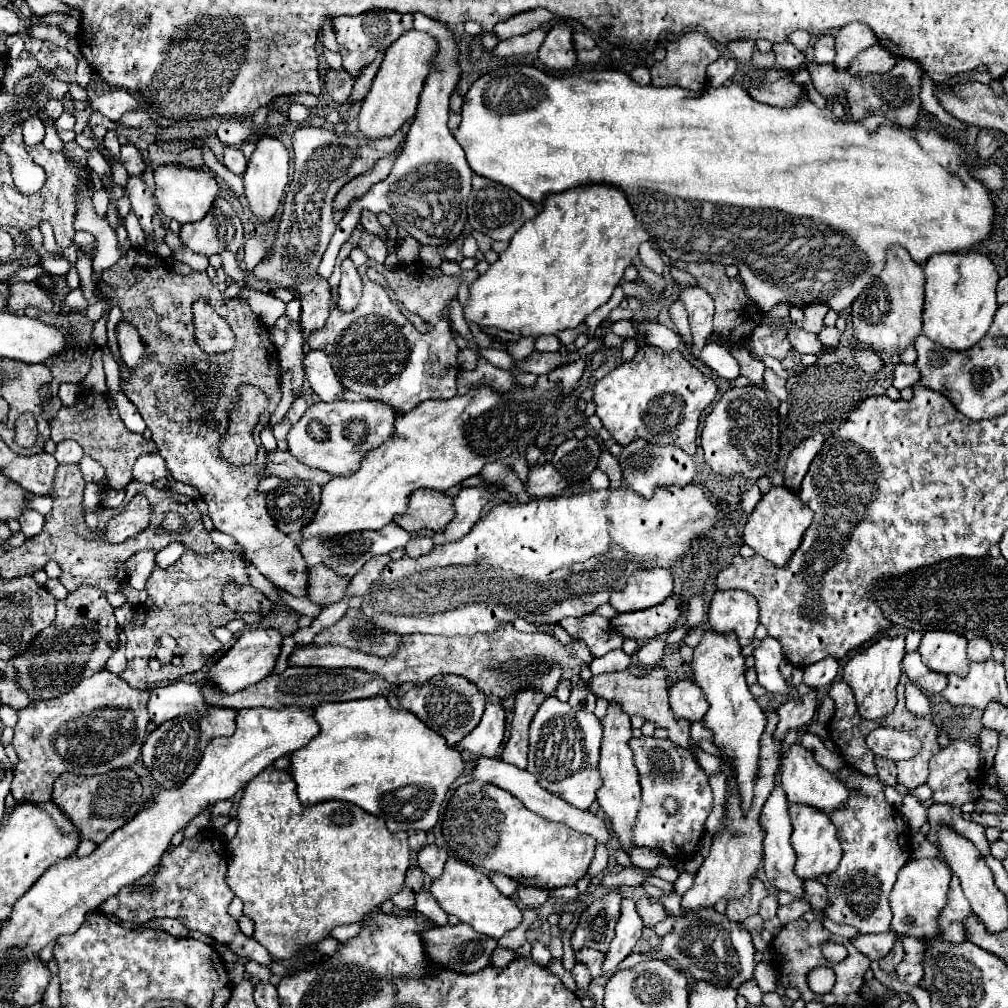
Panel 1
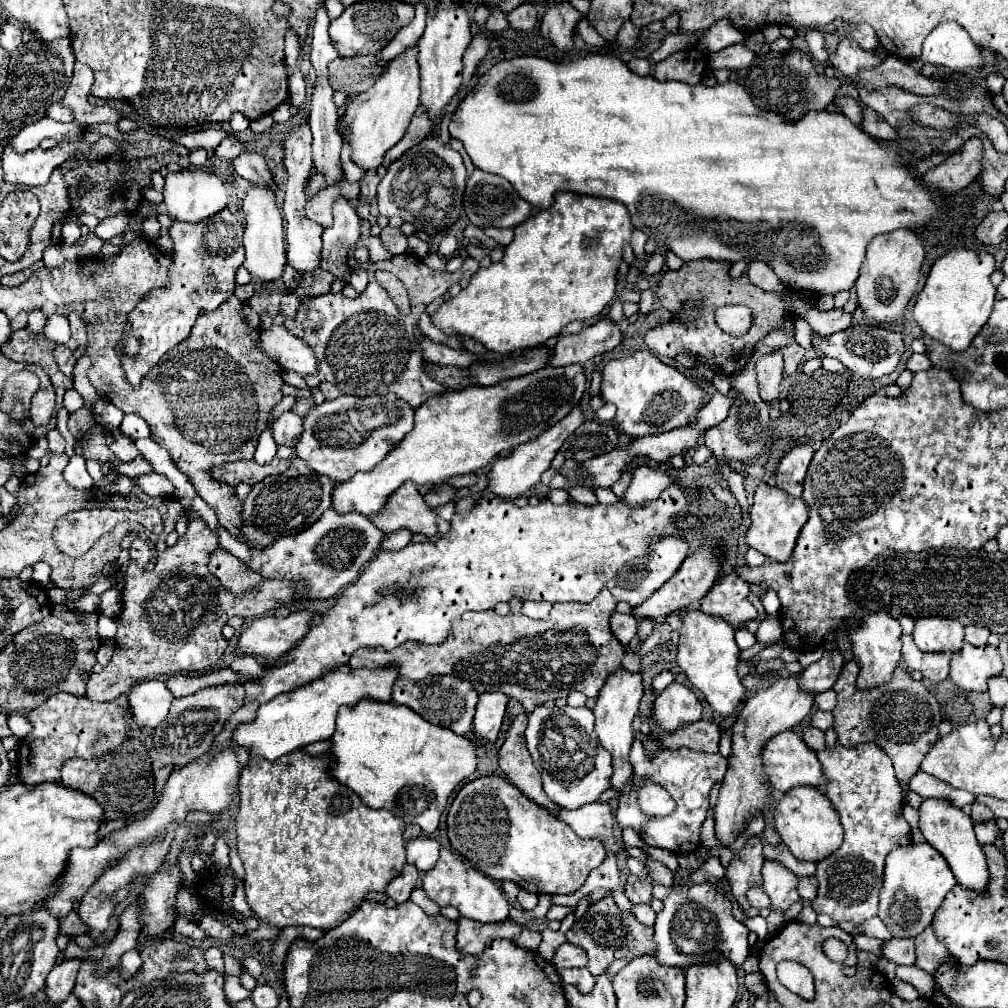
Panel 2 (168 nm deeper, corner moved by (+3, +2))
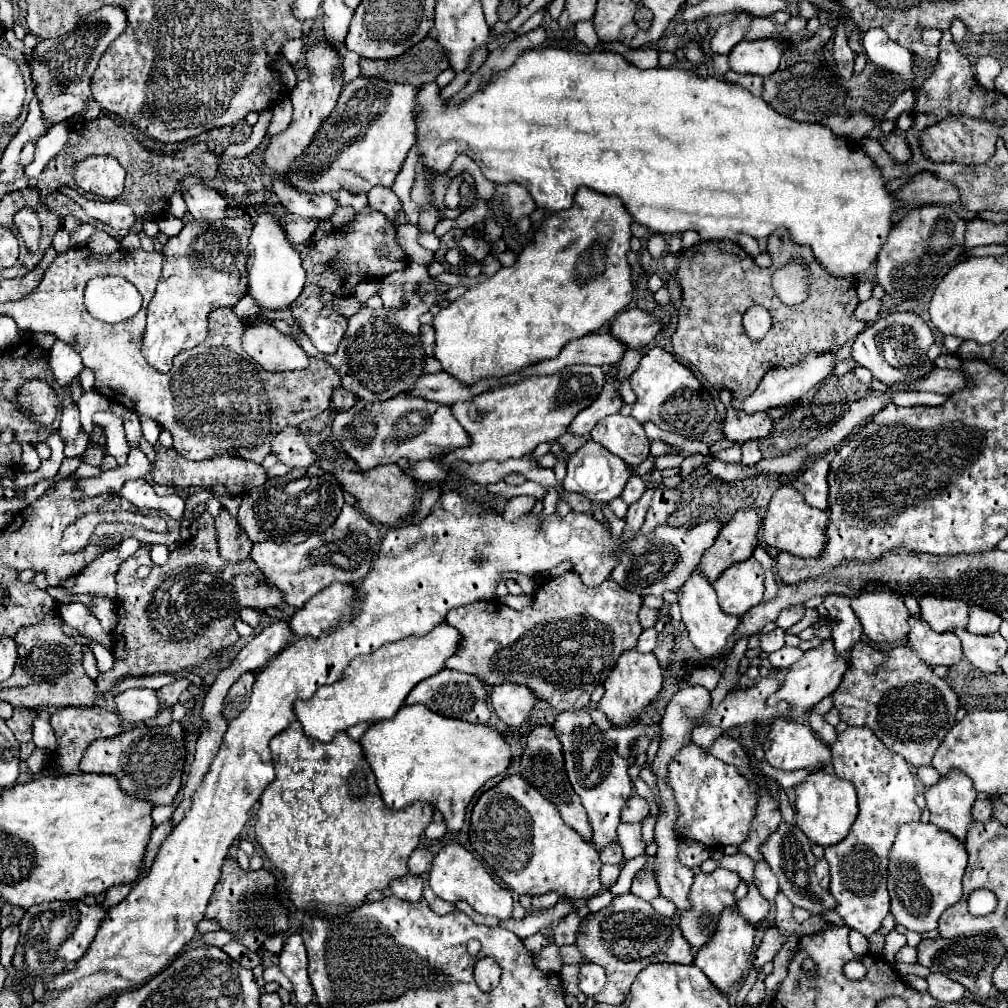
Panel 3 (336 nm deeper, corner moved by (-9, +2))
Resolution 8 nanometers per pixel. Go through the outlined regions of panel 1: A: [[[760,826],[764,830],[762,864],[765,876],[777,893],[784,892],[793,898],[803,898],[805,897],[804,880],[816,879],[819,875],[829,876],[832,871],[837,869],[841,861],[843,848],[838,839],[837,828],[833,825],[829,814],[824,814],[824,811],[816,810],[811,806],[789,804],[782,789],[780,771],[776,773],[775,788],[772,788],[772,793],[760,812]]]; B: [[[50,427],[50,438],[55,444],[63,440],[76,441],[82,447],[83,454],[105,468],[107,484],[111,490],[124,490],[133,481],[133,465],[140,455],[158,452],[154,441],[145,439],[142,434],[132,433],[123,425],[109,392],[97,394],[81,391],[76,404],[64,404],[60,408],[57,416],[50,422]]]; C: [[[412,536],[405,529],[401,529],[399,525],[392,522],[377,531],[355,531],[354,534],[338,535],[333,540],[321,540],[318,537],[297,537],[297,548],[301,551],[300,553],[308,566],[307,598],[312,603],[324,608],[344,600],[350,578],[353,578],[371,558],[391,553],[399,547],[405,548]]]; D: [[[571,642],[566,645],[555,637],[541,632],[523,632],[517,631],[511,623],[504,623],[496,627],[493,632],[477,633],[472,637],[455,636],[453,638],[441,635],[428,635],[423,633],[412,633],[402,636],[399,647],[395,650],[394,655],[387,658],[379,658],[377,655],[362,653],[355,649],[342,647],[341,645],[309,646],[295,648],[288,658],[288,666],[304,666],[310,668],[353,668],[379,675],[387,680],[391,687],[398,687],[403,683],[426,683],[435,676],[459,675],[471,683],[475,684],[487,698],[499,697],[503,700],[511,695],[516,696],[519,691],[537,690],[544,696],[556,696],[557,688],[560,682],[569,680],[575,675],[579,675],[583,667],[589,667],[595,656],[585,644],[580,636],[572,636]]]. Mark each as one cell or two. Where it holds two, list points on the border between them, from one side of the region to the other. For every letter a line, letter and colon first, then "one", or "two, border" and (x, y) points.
A: two, border (790, 804), (787, 813), (791, 825), (789, 840), (795, 854), (793, 869), (803, 880)
B: one
C: two, border (308, 566), (322, 563), (339, 575), (349, 578)
D: one

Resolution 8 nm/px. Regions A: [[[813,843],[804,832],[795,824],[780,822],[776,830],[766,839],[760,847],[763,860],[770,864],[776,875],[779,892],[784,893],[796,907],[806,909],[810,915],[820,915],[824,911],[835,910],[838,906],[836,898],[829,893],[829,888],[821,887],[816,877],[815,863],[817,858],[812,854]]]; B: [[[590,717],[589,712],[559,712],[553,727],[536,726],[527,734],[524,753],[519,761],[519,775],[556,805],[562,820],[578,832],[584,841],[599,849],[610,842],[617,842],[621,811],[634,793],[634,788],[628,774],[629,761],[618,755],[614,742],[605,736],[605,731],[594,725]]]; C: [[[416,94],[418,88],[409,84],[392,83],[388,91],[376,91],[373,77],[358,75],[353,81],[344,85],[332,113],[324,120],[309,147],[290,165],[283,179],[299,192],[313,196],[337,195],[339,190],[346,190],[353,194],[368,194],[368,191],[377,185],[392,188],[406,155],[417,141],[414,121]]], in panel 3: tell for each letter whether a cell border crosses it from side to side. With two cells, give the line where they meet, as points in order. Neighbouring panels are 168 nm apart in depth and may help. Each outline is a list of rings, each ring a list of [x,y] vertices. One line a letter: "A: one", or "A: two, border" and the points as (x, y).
A: one
B: two, border (553, 727), (553, 731), (561, 743), (567, 778), (587, 813), (592, 830), (593, 843)
C: one

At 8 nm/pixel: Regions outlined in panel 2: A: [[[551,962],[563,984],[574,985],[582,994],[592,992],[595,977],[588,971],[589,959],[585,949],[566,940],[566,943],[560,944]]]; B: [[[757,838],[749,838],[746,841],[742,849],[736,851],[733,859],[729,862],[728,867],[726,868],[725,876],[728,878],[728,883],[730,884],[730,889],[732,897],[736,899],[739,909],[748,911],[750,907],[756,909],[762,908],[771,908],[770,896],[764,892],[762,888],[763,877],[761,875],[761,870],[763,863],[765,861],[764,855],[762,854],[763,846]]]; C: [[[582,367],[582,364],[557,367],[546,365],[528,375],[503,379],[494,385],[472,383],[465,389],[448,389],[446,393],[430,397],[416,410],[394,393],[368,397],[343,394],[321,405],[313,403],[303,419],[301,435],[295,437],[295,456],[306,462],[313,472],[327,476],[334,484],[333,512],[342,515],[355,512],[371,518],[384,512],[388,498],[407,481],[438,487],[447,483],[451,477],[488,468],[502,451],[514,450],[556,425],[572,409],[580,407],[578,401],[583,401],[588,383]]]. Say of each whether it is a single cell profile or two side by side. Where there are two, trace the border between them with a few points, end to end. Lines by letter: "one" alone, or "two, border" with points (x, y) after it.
A: two, border (586, 967), (565, 967), (557, 970)
B: two, border (760, 886), (752, 887), (746, 892), (747, 900), (751, 906)
C: two, border (415, 410), (413, 427), (373, 468), (359, 470), (347, 480), (334, 484)

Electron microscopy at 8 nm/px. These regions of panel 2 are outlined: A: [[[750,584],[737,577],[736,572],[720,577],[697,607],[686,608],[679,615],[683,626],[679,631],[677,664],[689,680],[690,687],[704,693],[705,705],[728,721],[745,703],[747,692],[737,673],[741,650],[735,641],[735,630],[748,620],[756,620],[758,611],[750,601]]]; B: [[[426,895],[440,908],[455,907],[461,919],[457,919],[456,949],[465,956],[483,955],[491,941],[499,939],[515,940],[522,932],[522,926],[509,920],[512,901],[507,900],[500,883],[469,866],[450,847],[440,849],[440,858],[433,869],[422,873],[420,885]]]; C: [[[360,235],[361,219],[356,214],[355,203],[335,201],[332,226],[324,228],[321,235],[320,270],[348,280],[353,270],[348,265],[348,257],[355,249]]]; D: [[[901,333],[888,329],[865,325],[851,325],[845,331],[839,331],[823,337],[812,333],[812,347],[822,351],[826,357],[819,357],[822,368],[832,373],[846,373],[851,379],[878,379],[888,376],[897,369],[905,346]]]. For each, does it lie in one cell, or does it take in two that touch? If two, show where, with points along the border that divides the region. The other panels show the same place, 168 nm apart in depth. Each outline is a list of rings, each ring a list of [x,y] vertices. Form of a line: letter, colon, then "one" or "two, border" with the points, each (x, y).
A: two, border (697, 606), (703, 612), (723, 618), (734, 630)
B: two, border (461, 917), (478, 920), (481, 923), (498, 923), (508, 920)
C: one
D: two, border (826, 356), (836, 358), (857, 377)

